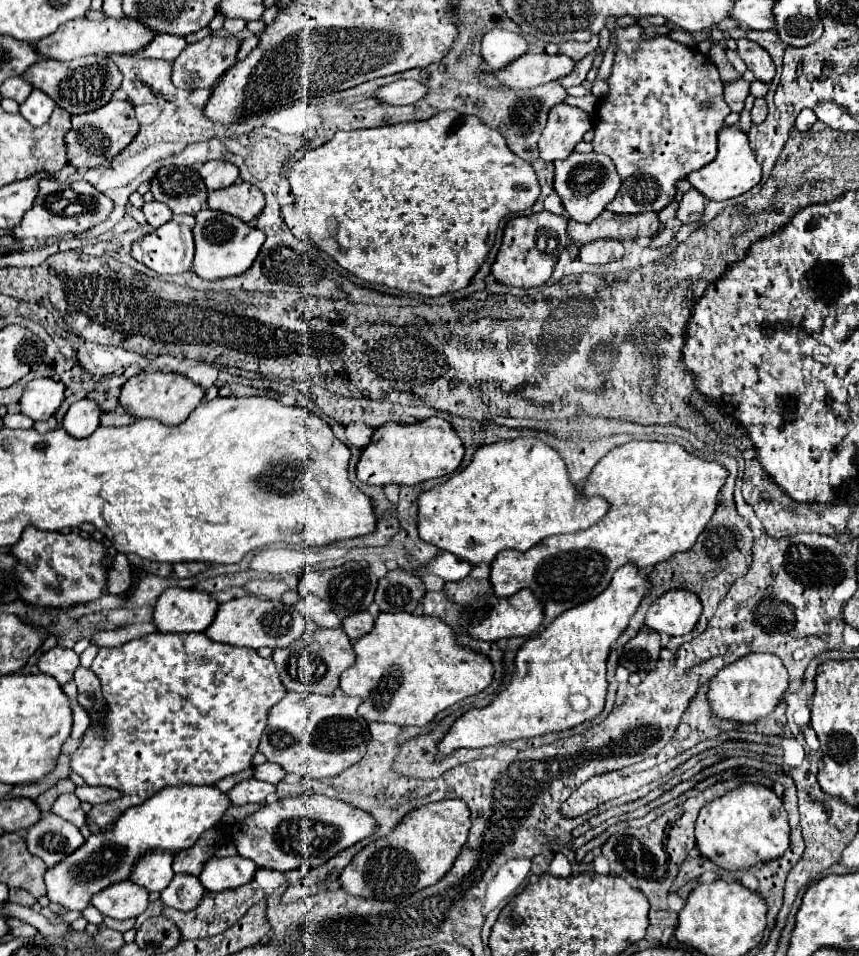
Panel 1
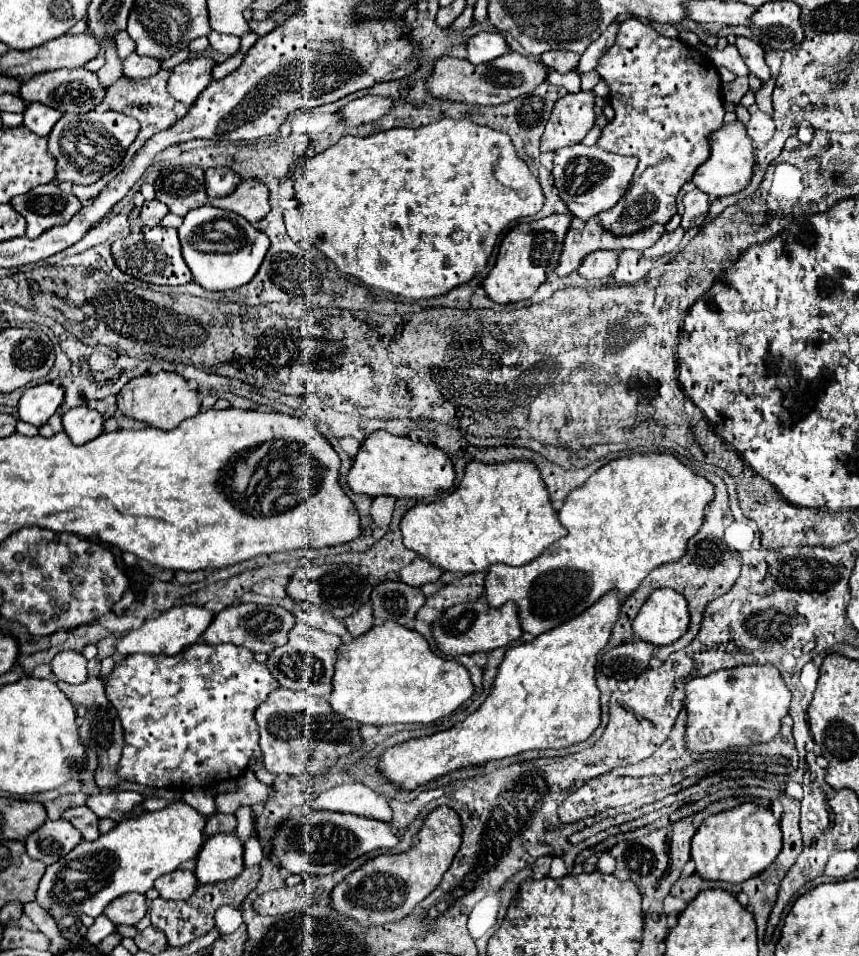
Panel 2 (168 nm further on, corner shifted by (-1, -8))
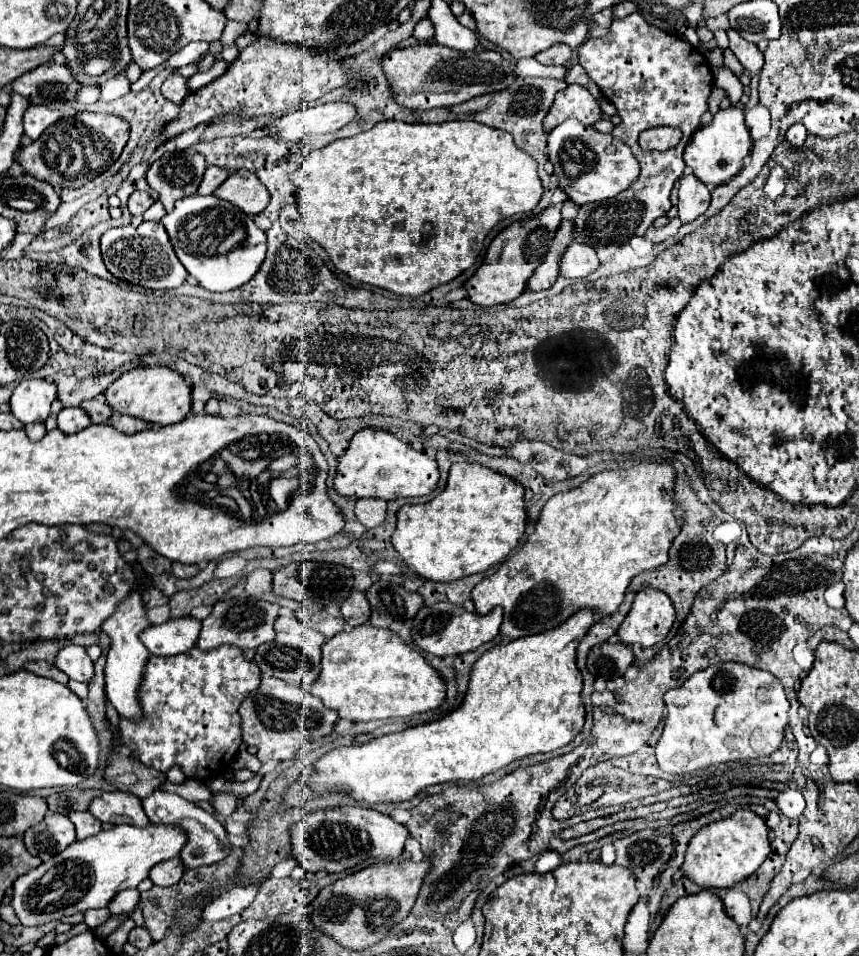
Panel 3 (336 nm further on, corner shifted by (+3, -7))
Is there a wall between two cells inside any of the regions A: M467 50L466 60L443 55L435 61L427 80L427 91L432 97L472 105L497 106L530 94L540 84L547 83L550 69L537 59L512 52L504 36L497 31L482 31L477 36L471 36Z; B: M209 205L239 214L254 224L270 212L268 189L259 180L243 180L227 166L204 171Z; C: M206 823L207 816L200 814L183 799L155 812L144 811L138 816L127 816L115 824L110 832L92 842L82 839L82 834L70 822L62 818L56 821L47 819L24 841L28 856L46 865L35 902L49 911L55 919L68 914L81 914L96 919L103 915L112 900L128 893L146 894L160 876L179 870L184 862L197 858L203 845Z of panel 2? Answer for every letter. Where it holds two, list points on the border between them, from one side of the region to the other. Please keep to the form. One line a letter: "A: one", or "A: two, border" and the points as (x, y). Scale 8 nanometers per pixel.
A: two, border (511, 51), (485, 63), (475, 64), (467, 59)
B: two, border (240, 180), (238, 185), (226, 195), (209, 199)
C: two, border (82, 841), (64, 855), (46, 867)

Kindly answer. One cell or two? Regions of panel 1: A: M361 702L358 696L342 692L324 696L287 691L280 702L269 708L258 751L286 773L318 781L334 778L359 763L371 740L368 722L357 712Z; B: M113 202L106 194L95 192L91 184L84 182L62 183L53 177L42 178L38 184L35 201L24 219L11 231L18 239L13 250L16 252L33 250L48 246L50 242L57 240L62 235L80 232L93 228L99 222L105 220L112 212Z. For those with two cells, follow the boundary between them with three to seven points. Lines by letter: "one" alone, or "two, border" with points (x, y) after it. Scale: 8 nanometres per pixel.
A: one
B: one

